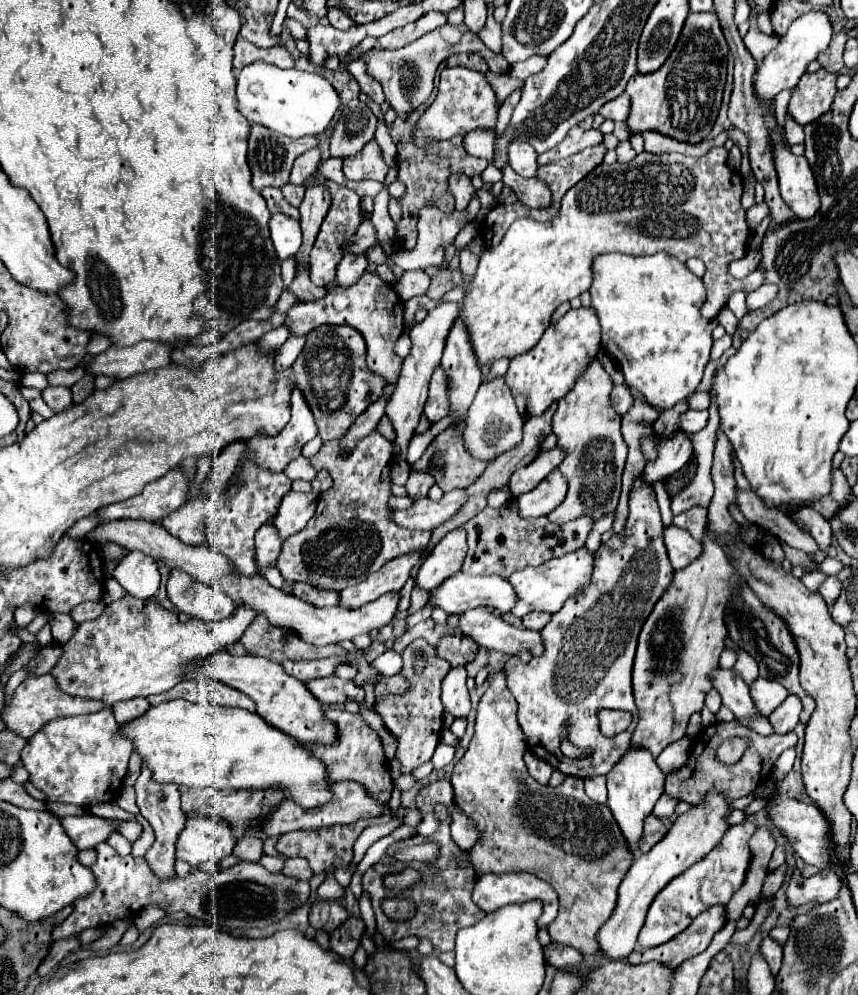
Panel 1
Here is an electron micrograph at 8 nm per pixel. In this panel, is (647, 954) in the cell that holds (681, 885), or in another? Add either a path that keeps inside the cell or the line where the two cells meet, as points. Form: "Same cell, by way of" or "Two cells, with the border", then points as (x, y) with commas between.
Two cells, with the border (638, 946), (653, 948), (654, 946), (665, 944), (672, 938), (675, 938), (680, 932), (687, 930), (688, 926), (691, 926), (691, 923), (696, 918)

